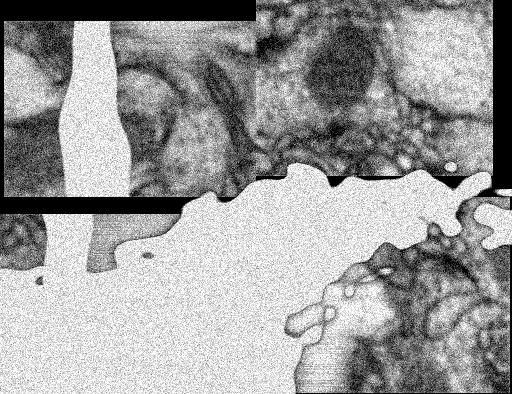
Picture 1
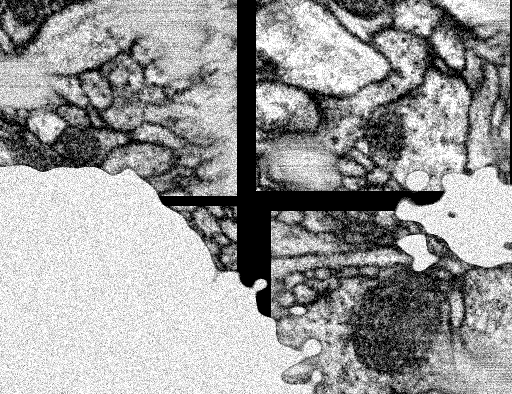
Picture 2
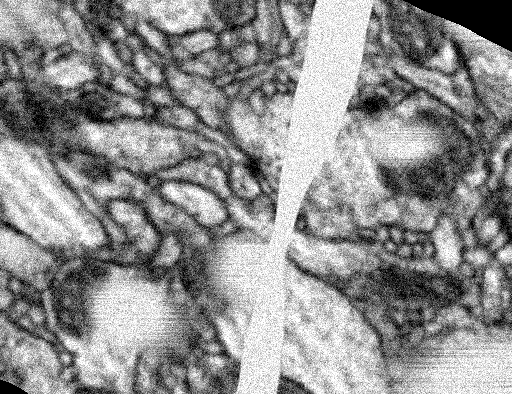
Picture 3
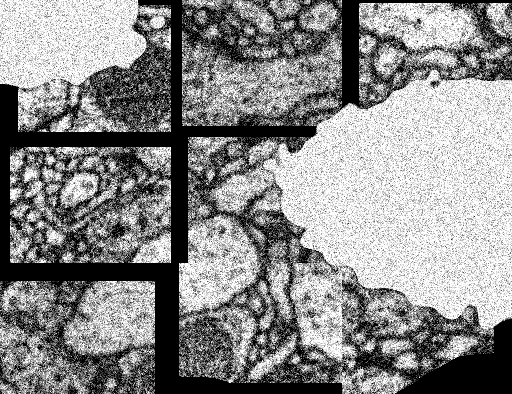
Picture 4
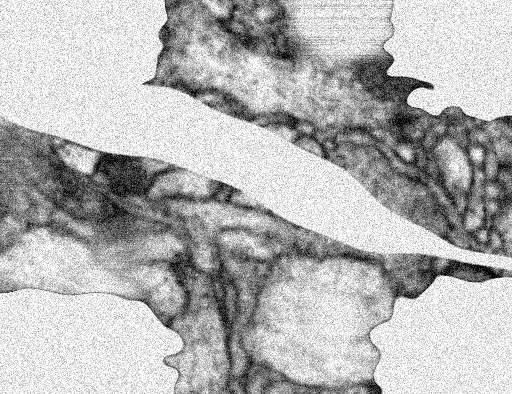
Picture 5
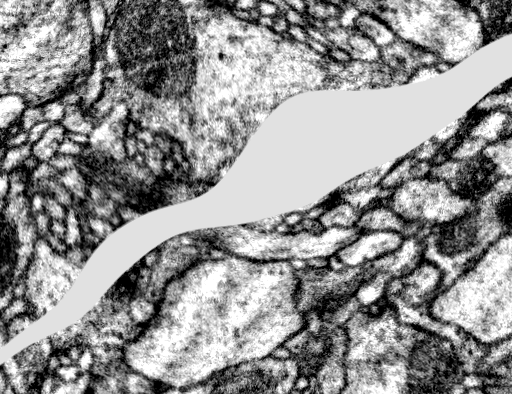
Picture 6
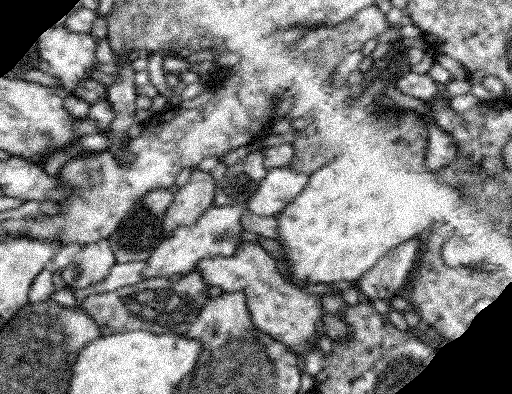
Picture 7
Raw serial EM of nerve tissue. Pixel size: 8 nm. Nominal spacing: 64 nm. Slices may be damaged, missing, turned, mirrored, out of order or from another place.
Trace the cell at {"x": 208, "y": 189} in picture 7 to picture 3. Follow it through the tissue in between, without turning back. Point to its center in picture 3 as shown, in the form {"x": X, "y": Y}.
{"x": 22, "y": 110}

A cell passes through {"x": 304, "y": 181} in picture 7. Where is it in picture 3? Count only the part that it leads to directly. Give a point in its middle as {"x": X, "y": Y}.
{"x": 204, "y": 206}

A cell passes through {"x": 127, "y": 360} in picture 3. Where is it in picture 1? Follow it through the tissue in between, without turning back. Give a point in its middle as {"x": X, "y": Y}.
{"x": 199, "y": 152}

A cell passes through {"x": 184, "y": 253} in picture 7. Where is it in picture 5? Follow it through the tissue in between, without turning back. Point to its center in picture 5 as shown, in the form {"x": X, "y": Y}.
{"x": 198, "y": 220}

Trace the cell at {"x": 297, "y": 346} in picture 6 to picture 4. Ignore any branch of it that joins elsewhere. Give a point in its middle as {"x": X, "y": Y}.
{"x": 254, "y": 303}

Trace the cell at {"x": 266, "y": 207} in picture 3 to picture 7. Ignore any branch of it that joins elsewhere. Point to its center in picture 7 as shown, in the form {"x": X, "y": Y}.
{"x": 279, "y": 157}

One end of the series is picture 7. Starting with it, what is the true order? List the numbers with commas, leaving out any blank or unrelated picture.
7, 1, 5, 4, 2, 6, 3

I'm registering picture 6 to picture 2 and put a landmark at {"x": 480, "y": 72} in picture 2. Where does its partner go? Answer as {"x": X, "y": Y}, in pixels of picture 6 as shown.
{"x": 340, "y": 302}

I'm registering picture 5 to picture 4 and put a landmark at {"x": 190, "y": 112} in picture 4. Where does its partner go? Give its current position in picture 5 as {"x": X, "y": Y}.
{"x": 339, "y": 105}

